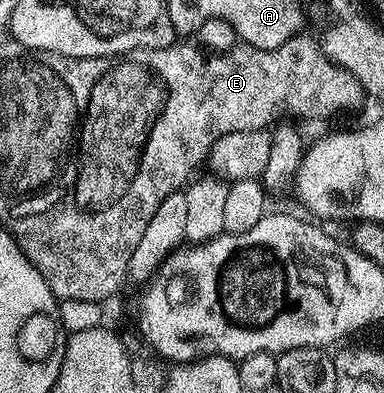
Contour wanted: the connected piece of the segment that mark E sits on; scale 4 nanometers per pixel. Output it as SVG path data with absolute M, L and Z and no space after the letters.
M296 35L285 44L270 50L238 42L234 48L216 55L208 55L197 45L179 42L165 49L144 50L144 62L152 62L152 66L156 66L156 70L168 78L168 86L172 86L172 98L168 98L168 110L164 110L164 118L160 118L160 126L156 126L152 142L148 142L148 154L136 154L136 170L132 170L128 186L124 186L124 190L120 190L120 194L108 202L104 218L140 218L140 222L136 222L136 226L128 226L128 230L142 236L159 205L167 196L179 193L187 185L196 172L194 170L207 161L213 144L222 136L238 131L265 129L285 108L302 118L318 120L328 118L335 112L356 110L366 102L364 89L358 84L357 78L330 61L317 41L315 43L304 37Z

